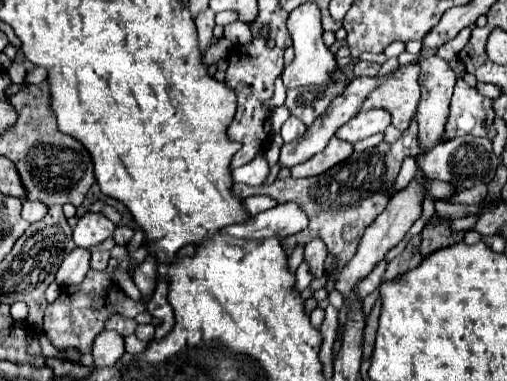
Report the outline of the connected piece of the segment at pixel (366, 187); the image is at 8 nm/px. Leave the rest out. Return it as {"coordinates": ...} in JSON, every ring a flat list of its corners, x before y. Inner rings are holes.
{"coordinates":[[412,121,410,127,402,133,402,137,396,143,380,143,374,149,352,153,346,161,338,163,336,167,328,169,322,175,306,177,306,179,276,179,272,185,256,187,258,195,270,195,278,203,282,201,296,201,306,211,310,225,300,231,298,235,292,235,284,239,284,249,290,255,294,247,310,243,314,237,322,239,328,245,328,251,340,259,338,269,352,259,356,253,358,241,364,235,366,227,380,215,388,203,388,191,392,189,392,183,400,171,400,165,406,157,416,157,422,153,422,147,418,143,418,123]]}

